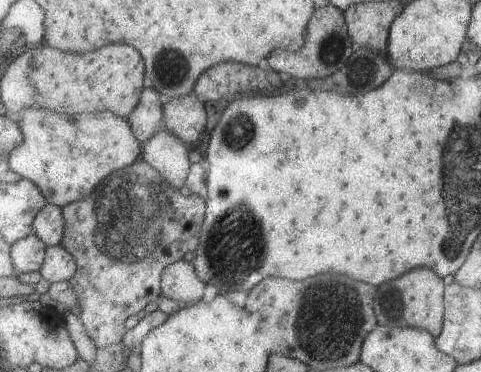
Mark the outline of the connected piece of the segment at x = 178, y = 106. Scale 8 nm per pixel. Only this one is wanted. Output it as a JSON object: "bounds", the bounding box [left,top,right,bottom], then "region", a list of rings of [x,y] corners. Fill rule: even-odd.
{"bounds":[163,95,208,146],"region":[[[190,95],[176,97],[163,105],[163,113],[163,129],[174,133],[188,146],[199,144],[208,119],[203,103]]]}

